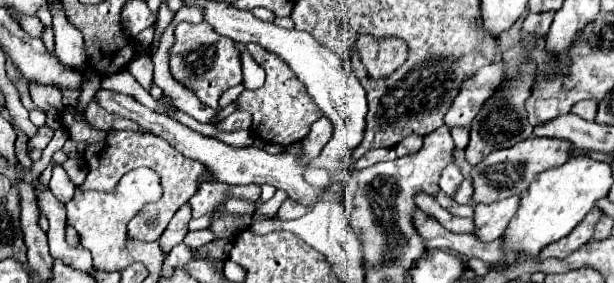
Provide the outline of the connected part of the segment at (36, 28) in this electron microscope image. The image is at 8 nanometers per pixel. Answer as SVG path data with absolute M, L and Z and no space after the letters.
M36 16L36 18L20 18L20 22L18 22L28 34L32 34L32 36L36 36L36 38L40 38L42 36L42 22L40 22L40 18Z

